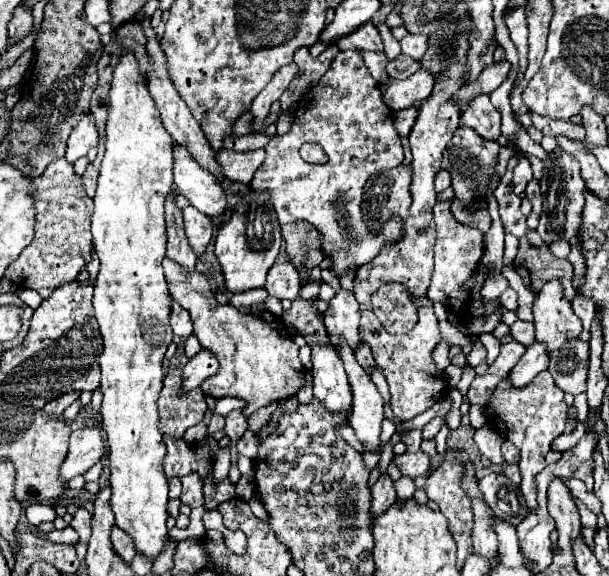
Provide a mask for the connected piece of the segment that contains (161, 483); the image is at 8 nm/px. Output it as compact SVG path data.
M132 51L124 53L114 69L114 79L112 79L112 89L110 89L110 113L108 113L108 121L106 121L106 153L104 153L104 159L100 163L100 177L98 177L98 191L96 191L96 197L94 197L94 215L92 215L92 237L94 237L94 247L96 247L96 253L98 253L98 259L100 259L100 273L96 277L96 283L94 283L94 311L96 311L96 319L98 319L98 325L100 325L100 333L102 333L102 339L104 339L104 353L100 355L100 369L102 369L102 393L104 393L104 399L102 399L102 429L106 431L108 435L108 445L110 445L110 485L112 485L112 499L110 499L110 507L116 515L116 525L126 531L134 543L136 543L136 549L138 553L144 553L152 559L156 559L164 547L164 541L166 541L166 535L168 535L168 529L166 529L166 519L168 519L168 513L166 513L166 503L168 503L168 481L164 477L164 471L162 471L162 459L166 455L166 445L162 441L162 433L158 431L158 409L156 409L156 401L158 401L158 395L160 395L160 389L162 389L162 381L164 381L164 367L162 367L162 359L164 359L164 353L168 349L168 345L172 343L172 327L170 327L170 311L172 311L172 297L170 297L170 291L168 291L168 285L166 285L166 279L164 279L164 271L162 271L162 259L166 255L166 223L164 223L164 201L166 201L166 195L172 187L172 137L170 133L164 129L162 125L162 119L160 119L160 113L154 105L154 99L152 95L148 93L148 85L144 81L144 75L140 73L140 67L138 67L138 61L134 57Z

